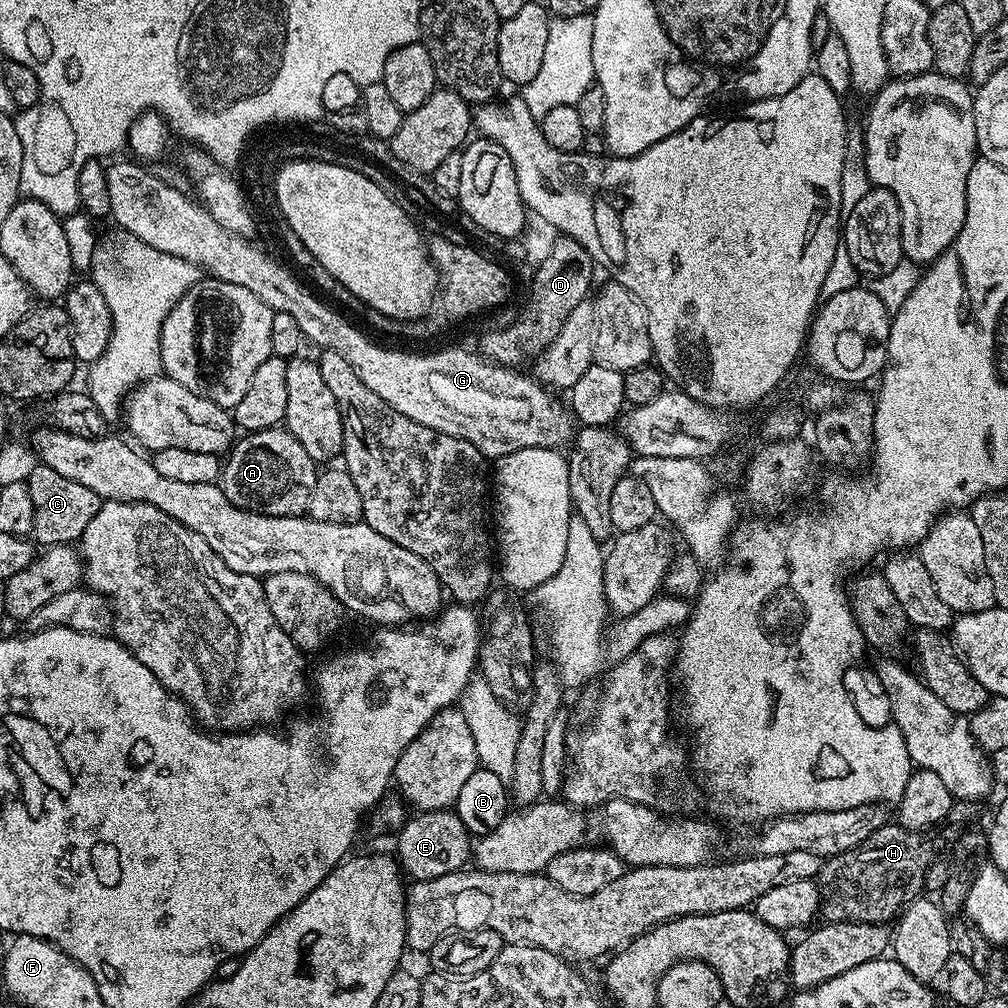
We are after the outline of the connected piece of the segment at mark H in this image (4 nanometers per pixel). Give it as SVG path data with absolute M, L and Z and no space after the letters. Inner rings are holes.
M889 822L854 850L827 857L818 877L823 919L882 925L895 921L925 891L925 876L934 859L933 853L928 853L928 838L928 832L911 832L899 823Z

